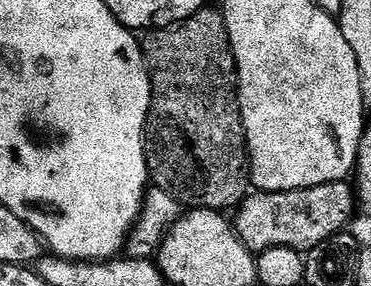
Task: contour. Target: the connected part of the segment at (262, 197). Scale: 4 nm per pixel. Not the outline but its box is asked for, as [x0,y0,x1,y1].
[235,181,355,253]

